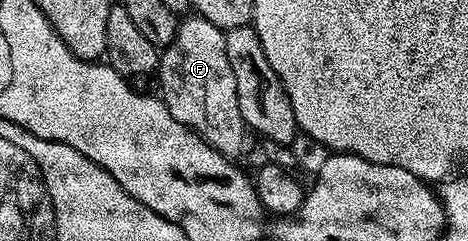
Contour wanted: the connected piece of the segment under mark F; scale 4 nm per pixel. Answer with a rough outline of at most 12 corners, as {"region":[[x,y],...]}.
{"region":[[185,16],[158,96],[236,159],[246,126],[225,30]]}

